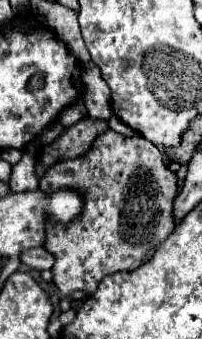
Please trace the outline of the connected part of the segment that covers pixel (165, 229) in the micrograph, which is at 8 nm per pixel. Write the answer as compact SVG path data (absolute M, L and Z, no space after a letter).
M113 129L97 135L91 149L75 159L57 161L47 169L47 173L39 179L39 189L43 193L53 193L59 189L73 189L83 197L83 211L69 223L51 223L47 221L47 239L43 247L55 257L53 265L53 283L59 287L63 295L73 291L95 293L99 281L117 271L131 271L149 261L155 249L173 233L175 217L173 217L173 201L177 197L177 175L165 165L163 153L157 145L147 141L145 137L123 137Z

